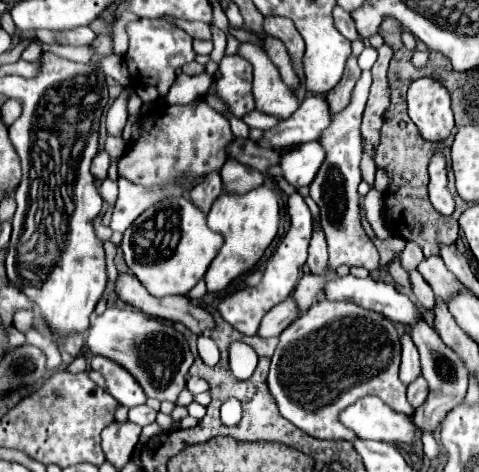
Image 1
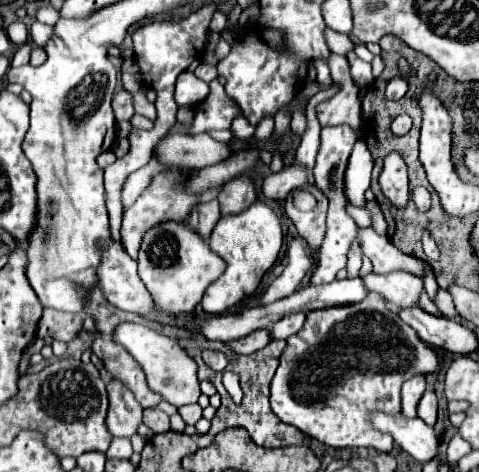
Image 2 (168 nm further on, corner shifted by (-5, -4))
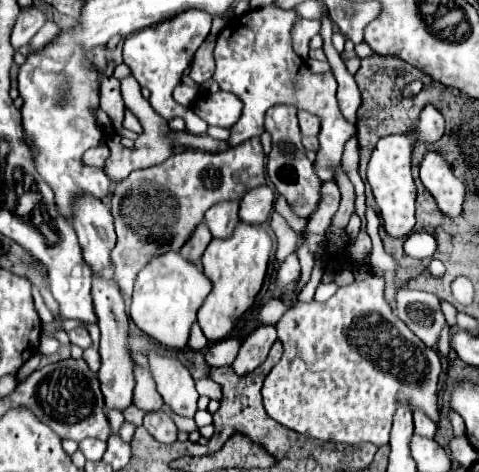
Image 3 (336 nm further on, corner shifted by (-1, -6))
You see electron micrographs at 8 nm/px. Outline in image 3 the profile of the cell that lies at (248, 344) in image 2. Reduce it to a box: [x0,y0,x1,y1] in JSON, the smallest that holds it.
[205,338,241,368]

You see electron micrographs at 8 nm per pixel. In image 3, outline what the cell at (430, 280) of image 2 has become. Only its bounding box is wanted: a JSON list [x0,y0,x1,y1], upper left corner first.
[441,300,457,330]

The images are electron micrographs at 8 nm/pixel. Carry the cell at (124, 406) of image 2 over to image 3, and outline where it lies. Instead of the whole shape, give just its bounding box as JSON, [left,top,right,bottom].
[91,278,135,410]

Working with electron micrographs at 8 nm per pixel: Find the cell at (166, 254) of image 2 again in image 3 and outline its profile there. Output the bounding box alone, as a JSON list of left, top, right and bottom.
[129,252,209,350]

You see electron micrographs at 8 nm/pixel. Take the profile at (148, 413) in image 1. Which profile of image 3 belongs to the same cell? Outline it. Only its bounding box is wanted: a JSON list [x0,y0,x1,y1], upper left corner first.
[143,410,177,444]

